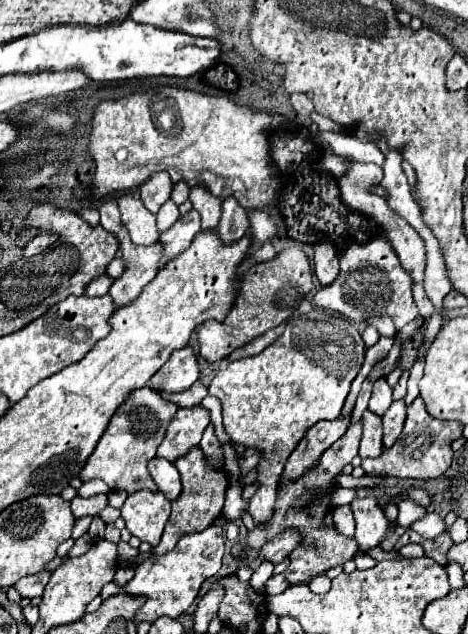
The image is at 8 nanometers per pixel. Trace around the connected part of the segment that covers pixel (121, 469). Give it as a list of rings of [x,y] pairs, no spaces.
[[[137,388],[129,394],[129,398],[121,404],[121,408],[115,410],[111,416],[103,438],[95,446],[95,452],[87,458],[87,464],[83,466],[83,472],[79,472],[79,478],[83,482],[101,478],[111,490],[121,488],[129,494],[139,490],[153,490],[157,492],[157,486],[153,484],[153,478],[147,470],[147,462],[155,458],[155,452],[167,432],[167,424],[179,410],[177,404],[163,400],[155,390],[151,388]]]

